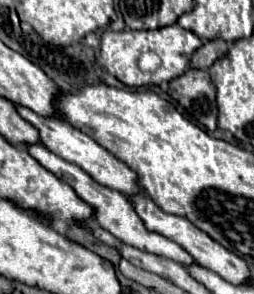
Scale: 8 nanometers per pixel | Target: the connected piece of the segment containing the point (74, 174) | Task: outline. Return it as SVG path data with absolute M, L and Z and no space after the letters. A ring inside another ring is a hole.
M38 144L28 146L28 152L30 152L30 156L36 158L46 170L54 172L60 180L68 182L68 184L76 190L76 194L96 210L96 222L98 222L104 230L108 230L112 236L116 236L120 242L130 244L130 246L134 246L134 248L140 248L142 252L150 252L150 254L156 254L156 256L170 258L170 260L174 260L174 262L178 262L178 264L184 264L184 266L196 264L196 260L192 260L192 256L190 256L180 244L176 244L174 240L168 240L166 236L160 236L158 232L148 232L148 230L144 228L144 222L140 220L140 216L136 216L136 210L132 208L132 204L128 204L128 198L126 198L124 194L120 194L120 192L116 192L116 190L112 190L112 188L106 188L106 186L98 184L98 182L92 180L92 176L88 176L82 168L78 168L76 164L66 162L64 158L56 156L54 152L50 152L50 150L44 148L44 146L38 146Z

